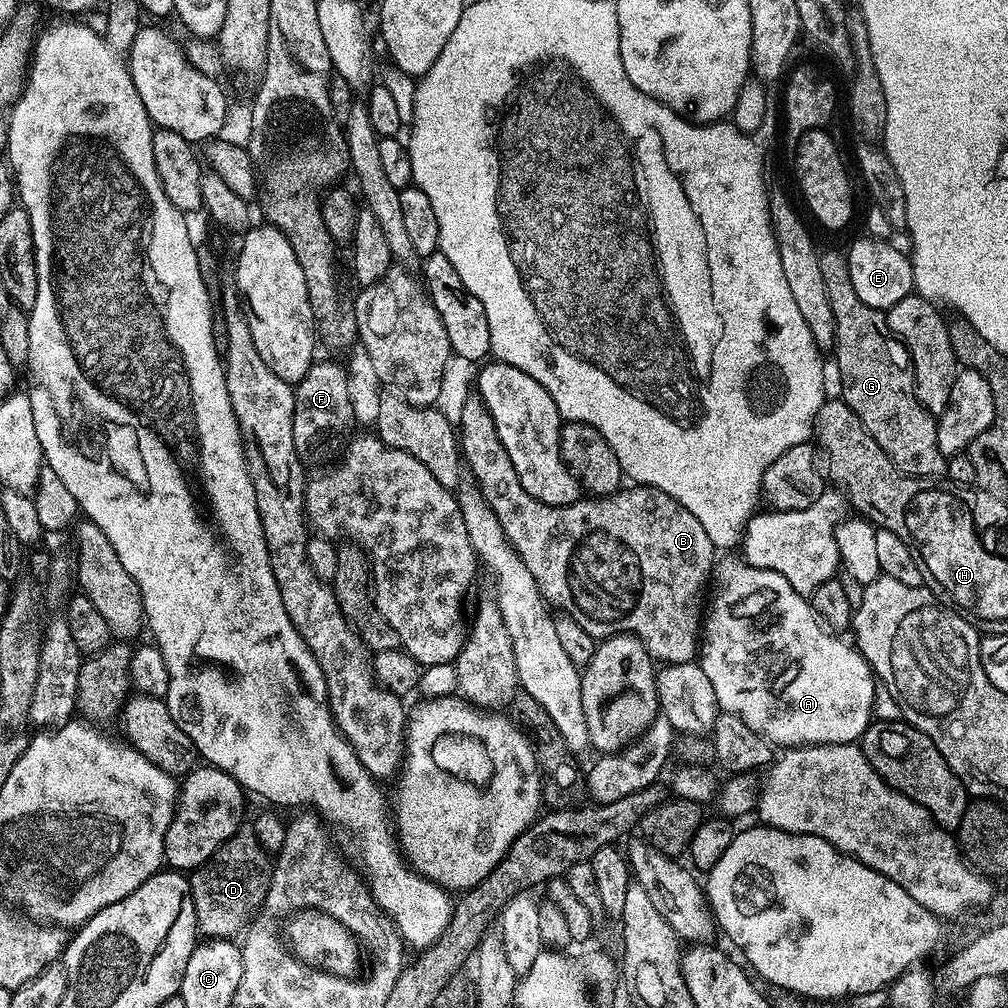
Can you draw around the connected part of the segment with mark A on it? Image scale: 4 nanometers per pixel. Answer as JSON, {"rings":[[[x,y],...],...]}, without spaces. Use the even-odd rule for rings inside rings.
{"rings":[[[739,559],[732,560],[729,564],[719,565],[715,573],[715,583],[720,583],[720,597],[712,608],[712,616],[705,615],[702,620],[702,667],[706,678],[712,680],[714,694],[718,697],[719,703],[726,706],[727,711],[736,712],[738,718],[746,722],[746,726],[759,728],[763,736],[768,737],[776,746],[803,746],[806,744],[847,744],[850,738],[863,737],[868,725],[873,723],[874,709],[876,706],[876,688],[878,681],[873,673],[872,667],[864,663],[864,655],[860,649],[831,636],[816,611],[810,607],[809,601],[802,598],[792,590],[790,582],[782,578],[774,570],[765,568],[752,568],[750,565],[741,562]]]}

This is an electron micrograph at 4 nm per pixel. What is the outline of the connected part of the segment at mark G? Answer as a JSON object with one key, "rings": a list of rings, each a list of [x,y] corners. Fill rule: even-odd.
{"rings":[[[821,251],[820,265],[826,286],[826,298],[830,298],[830,310],[834,312],[834,353],[836,352],[836,368],[840,371],[839,395],[846,402],[846,406],[850,406],[850,410],[858,414],[870,438],[874,438],[874,442],[878,442],[878,446],[886,450],[886,454],[892,459],[894,466],[898,466],[900,472],[905,472],[907,476],[943,477],[946,472],[946,458],[938,450],[937,417],[931,416],[918,402],[912,360],[904,349],[904,343],[892,335],[888,317],[881,309],[866,306],[866,302],[858,298],[854,291],[854,282],[850,282],[848,257],[843,251]]]}

